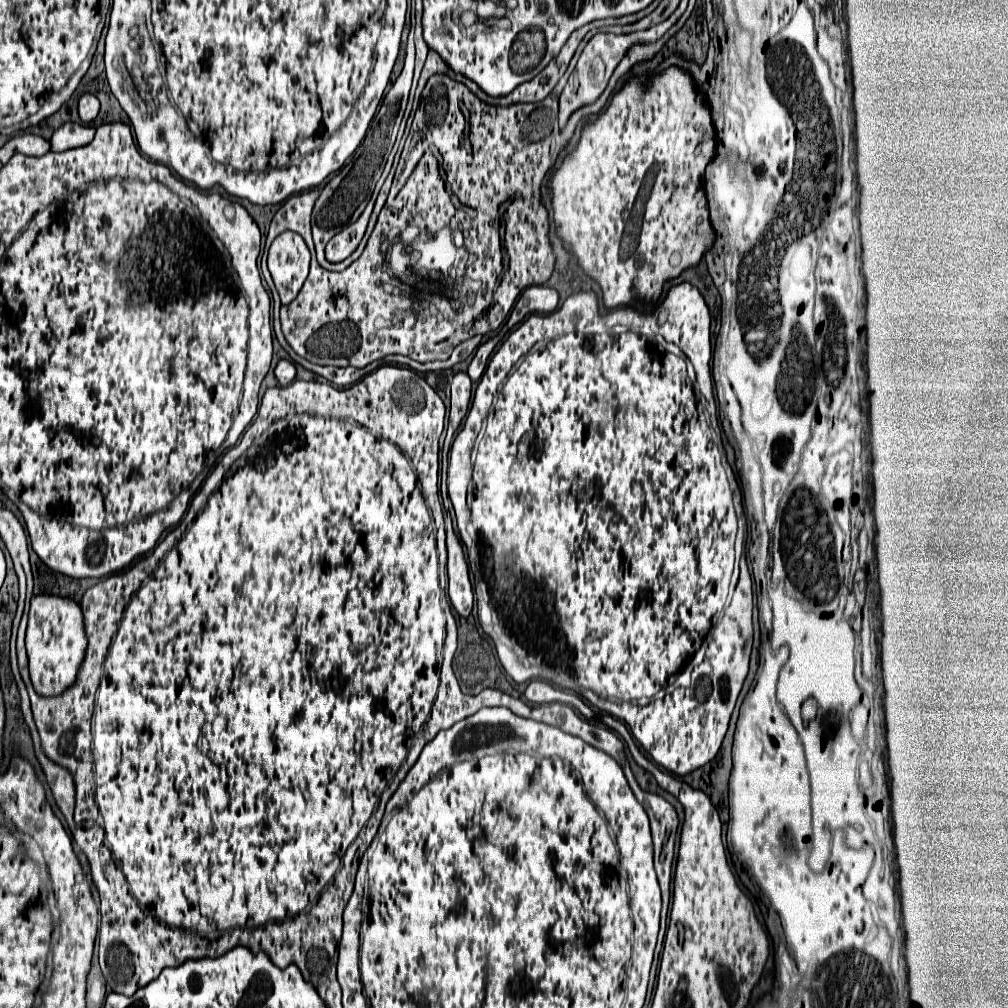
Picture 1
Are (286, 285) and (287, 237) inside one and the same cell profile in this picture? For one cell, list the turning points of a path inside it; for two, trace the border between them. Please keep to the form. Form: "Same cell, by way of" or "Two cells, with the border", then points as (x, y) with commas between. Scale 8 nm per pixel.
Same cell, by way of (287, 275), (294, 267)

